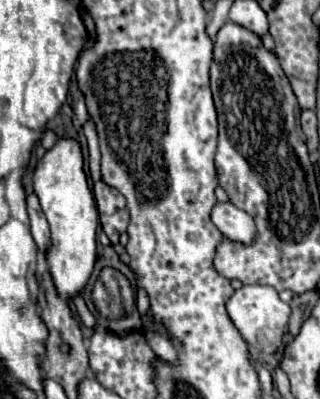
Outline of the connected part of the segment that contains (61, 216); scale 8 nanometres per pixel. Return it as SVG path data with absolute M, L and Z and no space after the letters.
M58 140L52 150L46 152L42 162L34 170L34 192L40 198L42 212L50 224L50 248L46 250L46 262L56 286L56 292L64 300L72 300L80 294L94 270L96 262L96 226L98 210L94 196L88 188L84 174L84 158L76 140Z

